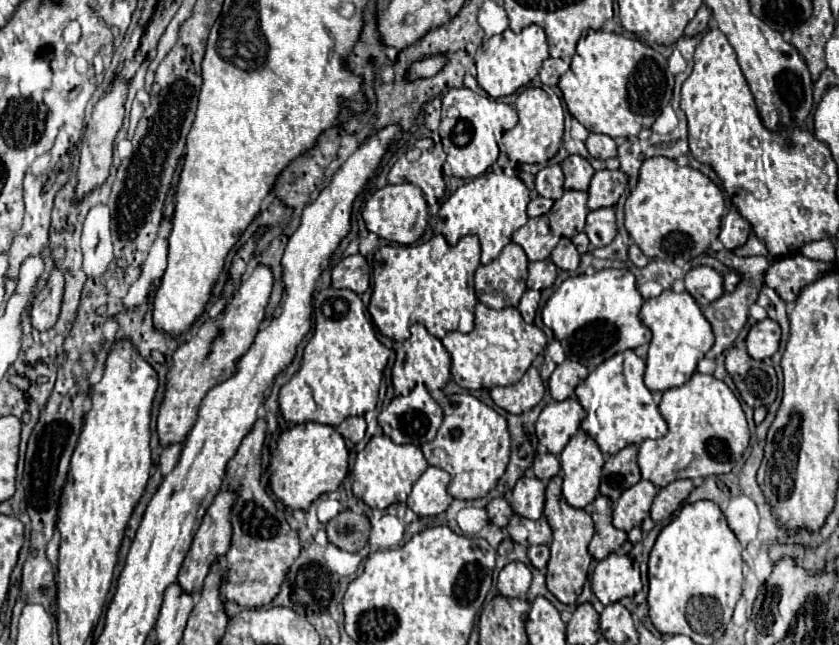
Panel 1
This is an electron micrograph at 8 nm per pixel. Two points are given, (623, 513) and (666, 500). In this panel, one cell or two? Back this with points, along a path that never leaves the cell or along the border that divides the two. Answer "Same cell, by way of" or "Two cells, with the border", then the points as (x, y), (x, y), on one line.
Two cells, with the border (649, 516), (654, 498), (658, 495), (659, 489)

